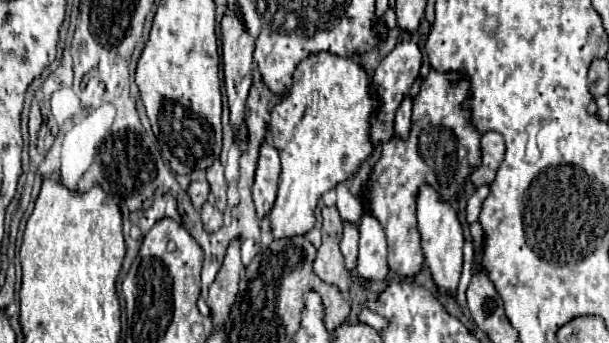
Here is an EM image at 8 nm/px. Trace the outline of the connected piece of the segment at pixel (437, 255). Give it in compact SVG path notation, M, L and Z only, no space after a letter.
M430 185L420 187L418 195L418 229L422 235L422 251L426 267L432 275L432 281L436 283L440 293L446 293L450 297L456 297L460 273L462 273L462 245L464 245L464 233L462 225L458 221L456 211L450 203L444 203L438 199L436 191Z

